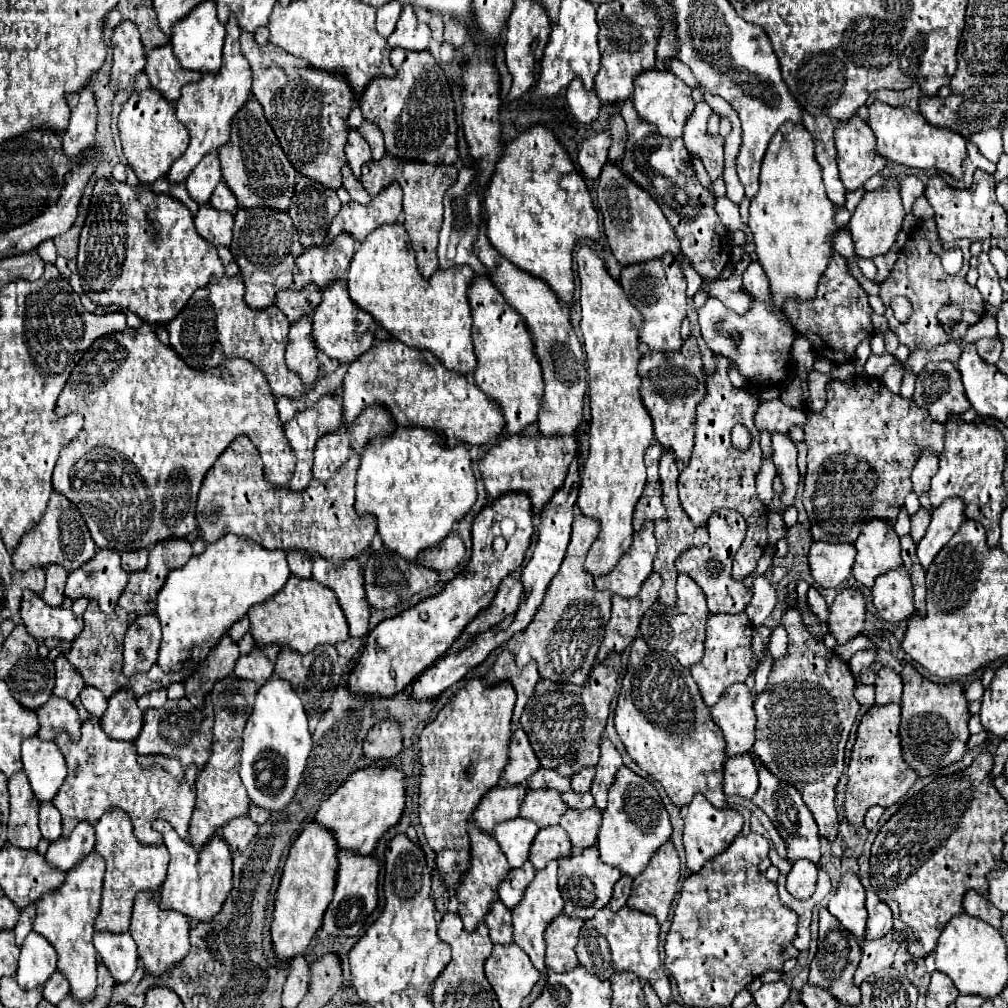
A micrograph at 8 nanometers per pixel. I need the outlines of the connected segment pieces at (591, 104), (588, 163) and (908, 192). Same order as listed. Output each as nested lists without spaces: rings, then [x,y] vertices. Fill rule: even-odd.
[[[579,81],[573,83],[573,87],[567,89],[567,103],[569,103],[569,109],[571,113],[577,117],[577,121],[581,123],[591,123],[597,115],[599,115],[599,109],[601,109],[601,101],[597,99],[595,91],[587,91],[583,85],[579,85]]]
[[[605,131],[583,141],[579,149],[579,165],[587,179],[599,177],[603,165],[607,163],[607,149],[609,149],[609,137]]]
[[[907,175],[901,179],[901,199],[903,199],[903,207],[907,213],[911,213],[911,205],[917,197],[921,197],[925,192],[925,184],[915,177],[915,175]]]

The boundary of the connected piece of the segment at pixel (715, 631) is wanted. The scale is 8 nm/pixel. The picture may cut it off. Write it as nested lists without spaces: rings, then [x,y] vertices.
[[[711,613],[707,617],[705,631],[707,631],[705,655],[703,655],[703,659],[699,663],[691,665],[689,671],[691,671],[695,683],[699,685],[701,693],[703,693],[703,701],[711,707],[711,705],[715,705],[715,701],[719,701],[719,697],[725,693],[725,689],[731,683],[745,681],[745,677],[751,671],[755,671],[757,665],[755,665],[753,653],[749,651],[751,649],[753,625],[751,625],[749,617],[745,613],[739,613],[739,615],[717,615],[717,613]]]

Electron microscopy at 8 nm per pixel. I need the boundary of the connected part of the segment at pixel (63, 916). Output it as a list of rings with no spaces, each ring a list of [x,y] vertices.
[[[97,851],[83,857],[73,869],[69,869],[65,883],[53,893],[45,893],[37,903],[37,917],[33,923],[33,931],[41,933],[57,951],[59,963],[57,969],[65,973],[71,985],[71,995],[75,999],[87,999],[95,991],[97,983],[97,953],[93,947],[95,919],[99,913],[101,889],[103,889],[105,861]]]

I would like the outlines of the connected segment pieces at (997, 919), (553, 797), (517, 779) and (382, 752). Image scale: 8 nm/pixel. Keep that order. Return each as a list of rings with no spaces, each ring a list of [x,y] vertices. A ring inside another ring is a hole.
[[[967,891],[965,893],[965,897],[963,897],[963,909],[969,915],[987,921],[995,929],[1001,927],[1001,911],[995,909],[995,905],[991,905],[991,901],[985,899],[983,895],[979,895],[977,891]]]
[[[527,789],[519,815],[535,821],[539,827],[549,827],[559,823],[565,809],[567,805],[557,789]]]
[[[519,727],[509,741],[509,763],[503,769],[503,779],[509,785],[519,785],[525,783],[535,769],[539,769],[539,759],[535,757],[525,731]]]
[[[387,719],[375,725],[363,741],[365,757],[373,761],[391,761],[401,753],[401,731],[397,721]]]

